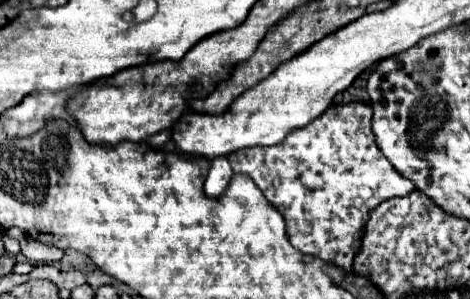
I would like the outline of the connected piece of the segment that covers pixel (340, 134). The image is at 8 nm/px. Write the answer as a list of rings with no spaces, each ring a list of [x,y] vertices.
[[[363,103],[331,105],[321,117],[317,117],[303,129],[295,129],[295,133],[289,133],[289,137],[283,139],[279,145],[267,149],[239,149],[239,153],[231,153],[229,157],[233,171],[247,173],[263,191],[263,195],[285,217],[287,235],[295,249],[313,257],[321,257],[323,261],[335,263],[343,269],[351,269],[353,265],[353,257],[359,251],[359,241],[363,237],[369,209],[375,209],[389,197],[403,197],[415,189],[415,185],[399,175],[399,171],[387,161],[387,157],[383,157],[383,153],[375,145],[371,115],[371,107]]]

